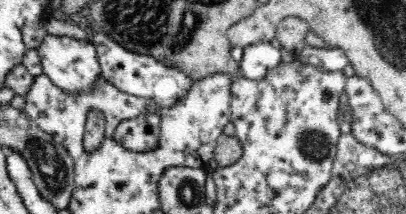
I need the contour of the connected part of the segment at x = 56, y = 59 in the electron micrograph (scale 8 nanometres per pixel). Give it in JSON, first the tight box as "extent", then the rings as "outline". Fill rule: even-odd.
{"extent":[38,35,105,95],"outline":[[[45,35],[38,53],[42,64],[42,74],[49,77],[51,84],[71,95],[88,93],[97,81],[105,81],[97,56],[97,49],[88,40],[77,40],[69,36]]]}

